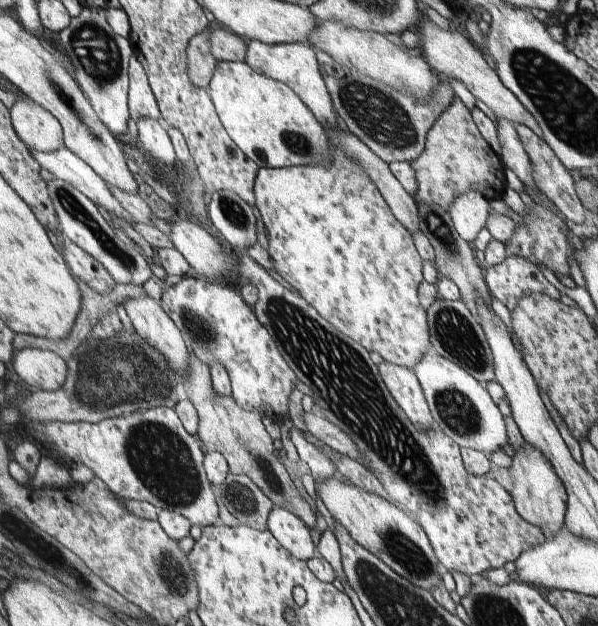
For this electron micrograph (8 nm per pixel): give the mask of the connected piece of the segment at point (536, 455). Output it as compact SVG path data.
M526 444L519 452L510 450L512 464L510 467L513 476L513 489L510 494L513 498L518 514L526 522L537 526L550 538L565 526L565 512L567 511L567 494L565 486L557 477L553 466L548 459L536 449Z

